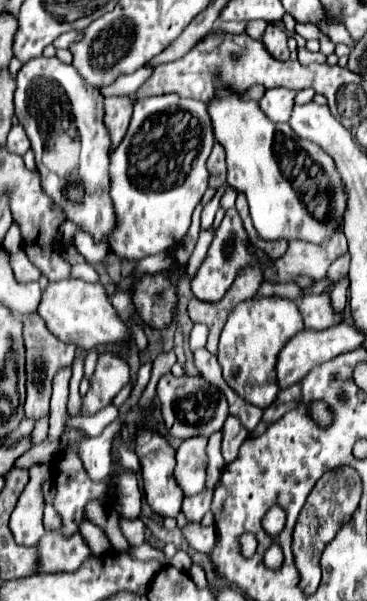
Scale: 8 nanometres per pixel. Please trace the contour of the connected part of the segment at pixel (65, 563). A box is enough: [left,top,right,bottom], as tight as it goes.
[38,532,92,572]

